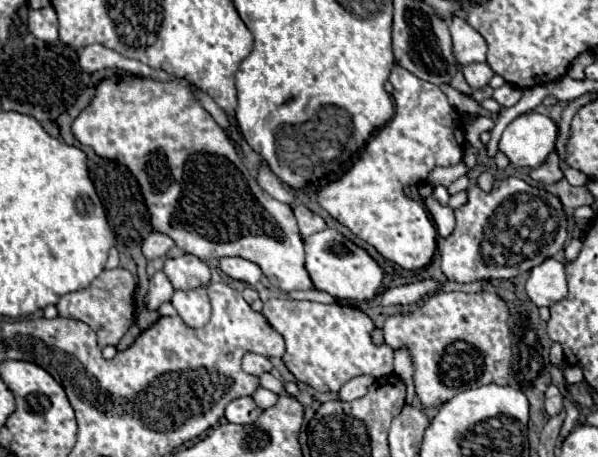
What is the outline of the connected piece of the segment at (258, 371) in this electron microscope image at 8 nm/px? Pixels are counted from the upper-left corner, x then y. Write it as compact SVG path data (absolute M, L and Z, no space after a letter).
M247 353L243 357L243 371L255 375L255 377L261 377L263 373L269 373L273 369L271 361L263 355L257 355L257 353Z

